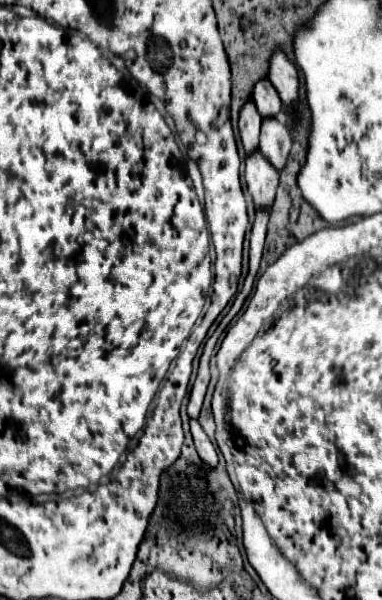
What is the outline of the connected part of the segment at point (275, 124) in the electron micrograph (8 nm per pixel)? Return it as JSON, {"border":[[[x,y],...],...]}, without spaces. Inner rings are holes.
{"border":[[[264,119],[260,133],[260,153],[270,161],[274,169],[284,169],[290,147],[292,139],[288,127],[280,119]]]}

